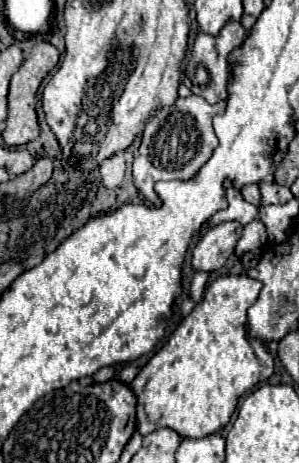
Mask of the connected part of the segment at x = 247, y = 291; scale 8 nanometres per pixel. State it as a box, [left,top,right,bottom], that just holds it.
[130,275,274,439]

